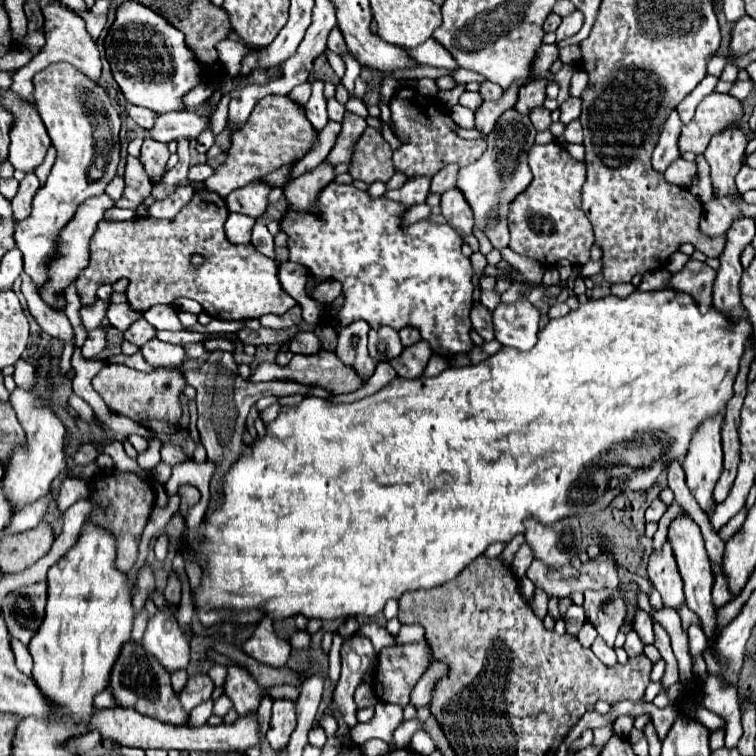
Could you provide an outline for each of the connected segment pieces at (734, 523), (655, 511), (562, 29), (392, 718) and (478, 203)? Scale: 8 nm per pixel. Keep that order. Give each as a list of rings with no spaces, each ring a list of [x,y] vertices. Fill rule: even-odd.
[[[735,515],[735,517],[725,525],[725,527],[721,527],[719,537],[721,537],[723,541],[727,541],[727,539],[729,539],[729,537],[731,537],[731,535],[733,535],[741,525],[743,525],[743,521],[745,521],[745,519],[739,519],[739,515]]]
[[[655,499],[655,501],[647,507],[647,511],[645,511],[645,519],[647,519],[647,521],[659,521],[665,511],[667,511],[667,505],[665,505],[661,499]]]
[[[575,11],[575,13],[567,15],[567,17],[563,17],[559,29],[555,31],[557,43],[563,41],[563,39],[567,39],[567,37],[573,37],[573,35],[581,29],[581,25],[583,25],[583,19],[581,19],[581,13],[579,13],[579,11]]]
[[[377,703],[375,715],[367,723],[357,723],[351,729],[351,739],[357,745],[363,745],[367,739],[383,739],[391,745],[391,733],[397,729],[397,725],[403,721],[403,707],[395,703]]]
[[[509,109],[501,115],[497,127],[487,135],[489,147],[485,155],[477,163],[459,169],[457,189],[463,193],[475,215],[475,229],[483,231],[495,249],[503,249],[509,245],[509,209],[513,199],[531,183],[527,155],[533,143],[535,131],[529,117],[519,115],[515,109]]]

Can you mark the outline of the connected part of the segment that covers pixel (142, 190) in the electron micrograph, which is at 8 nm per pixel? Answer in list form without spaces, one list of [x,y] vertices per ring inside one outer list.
[[[127,157],[127,165],[125,165],[125,191],[123,197],[115,203],[117,207],[123,209],[137,209],[137,205],[141,205],[151,193],[151,181],[145,175],[141,163],[135,157]]]

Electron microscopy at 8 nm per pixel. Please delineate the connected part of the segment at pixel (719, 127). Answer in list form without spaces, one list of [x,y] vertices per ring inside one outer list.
[[[713,91],[699,103],[693,121],[689,125],[683,125],[679,151],[703,153],[713,135],[731,127],[741,127],[741,117],[743,103],[737,97]]]

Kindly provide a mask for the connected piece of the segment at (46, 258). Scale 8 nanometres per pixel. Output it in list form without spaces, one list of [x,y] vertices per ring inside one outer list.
[[[69,63],[49,65],[33,77],[35,107],[57,147],[57,161],[33,199],[33,211],[17,223],[17,249],[23,253],[25,273],[37,291],[49,283],[49,263],[57,253],[57,239],[63,227],[73,219],[79,205],[91,197],[103,195],[119,165],[119,127],[121,117],[111,105],[105,89],[81,75]]]

